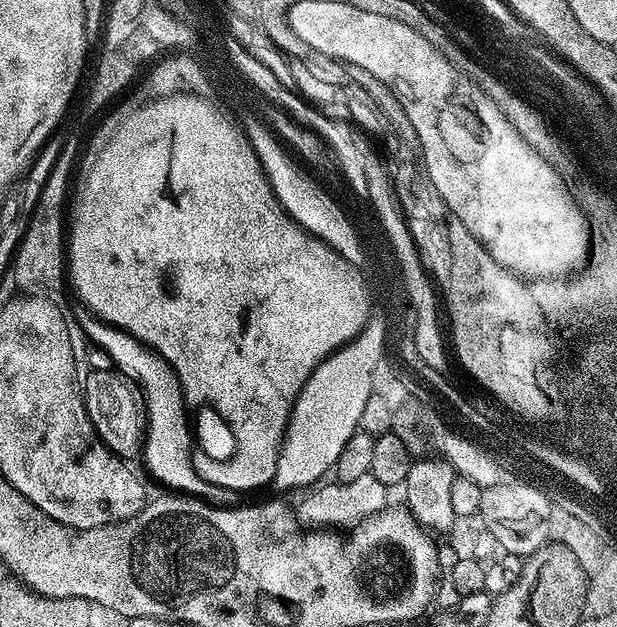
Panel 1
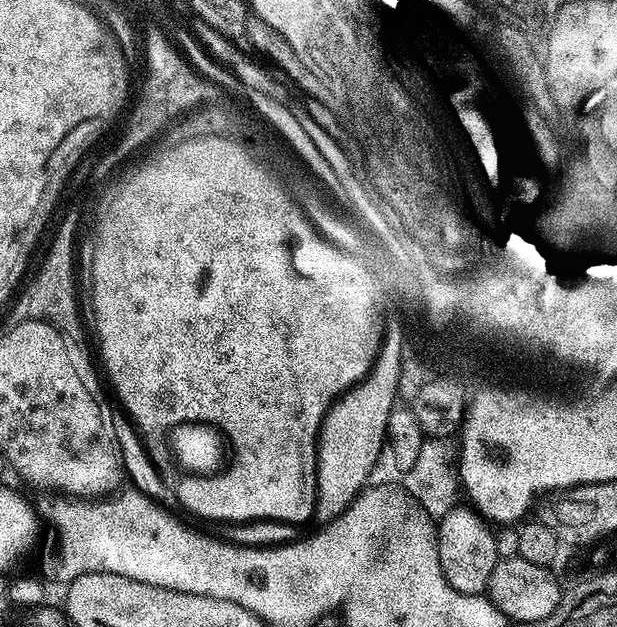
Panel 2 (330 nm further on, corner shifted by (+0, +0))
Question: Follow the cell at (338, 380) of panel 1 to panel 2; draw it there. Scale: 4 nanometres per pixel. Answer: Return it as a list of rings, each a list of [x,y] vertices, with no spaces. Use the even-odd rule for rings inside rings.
[[[392,322],[390,324],[390,333],[391,336],[386,336],[386,340],[382,342],[382,348],[384,352],[382,352],[382,358],[380,358],[380,362],[376,362],[372,365],[371,371],[368,372],[359,383],[351,386],[347,392],[344,392],[343,395],[339,397],[332,404],[332,407],[329,408],[327,415],[324,416],[324,420],[320,425],[320,433],[317,436],[317,447],[316,447],[316,502],[315,502],[315,510],[313,512],[313,517],[315,521],[320,524],[325,524],[331,521],[334,517],[337,517],[338,514],[342,513],[353,503],[356,498],[357,493],[363,491],[363,488],[367,485],[367,478],[372,470],[372,468],[376,464],[376,460],[381,452],[383,453],[384,450],[384,443],[387,437],[387,429],[388,429],[388,422],[389,422],[389,414],[393,412],[396,406],[396,401],[398,398],[398,384],[400,380],[400,370],[402,366],[401,362],[401,348],[402,348],[402,335],[398,333],[398,326]]]

